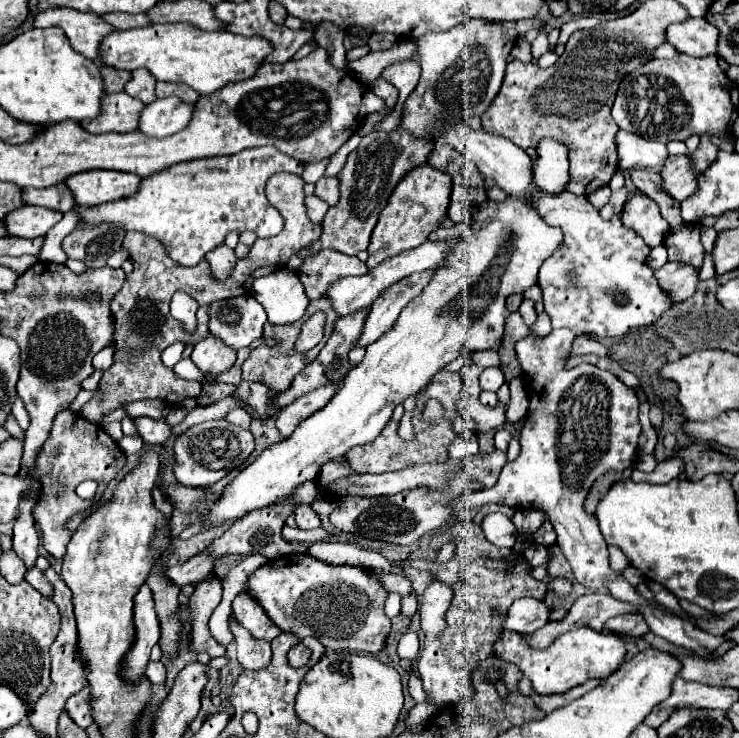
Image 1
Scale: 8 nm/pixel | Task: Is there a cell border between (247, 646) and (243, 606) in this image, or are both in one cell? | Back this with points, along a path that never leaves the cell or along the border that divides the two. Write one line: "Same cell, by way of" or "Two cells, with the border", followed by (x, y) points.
Two cells, with the border (233, 615), (246, 630), (251, 632), (254, 638), (271, 642)

